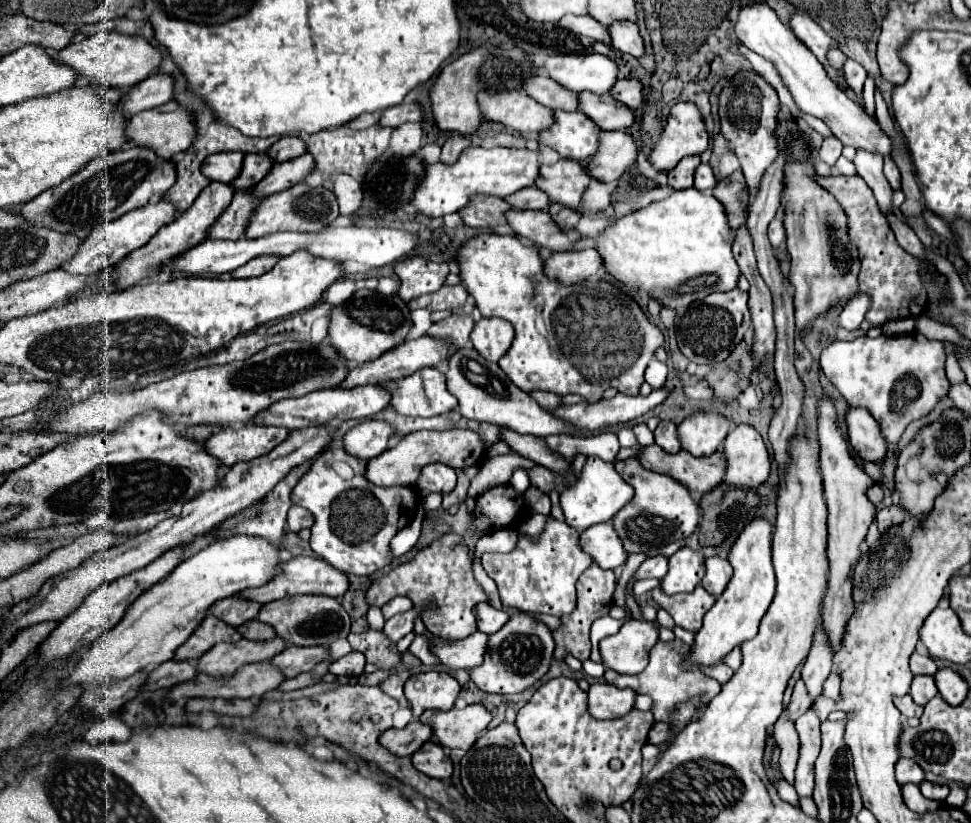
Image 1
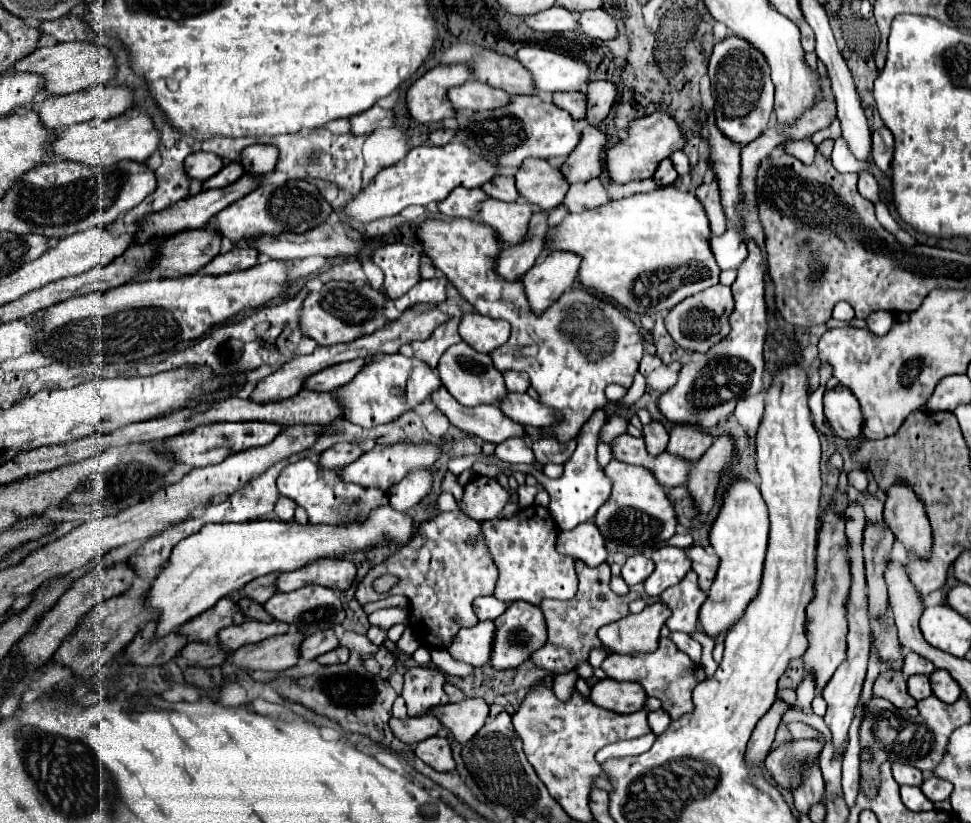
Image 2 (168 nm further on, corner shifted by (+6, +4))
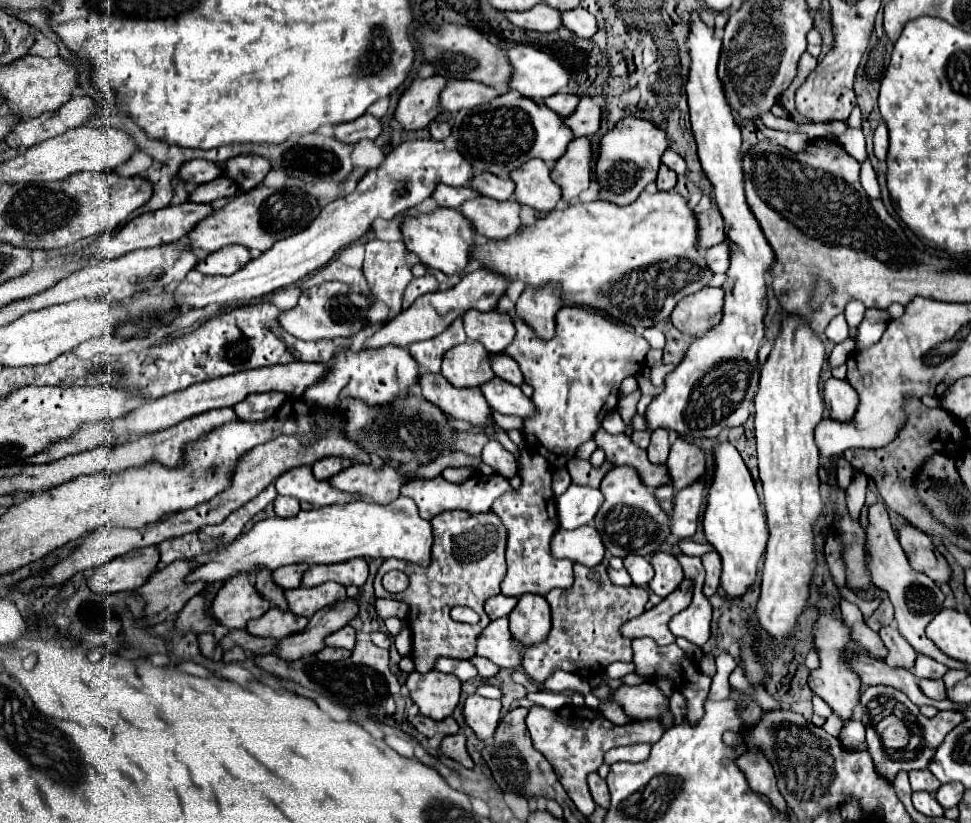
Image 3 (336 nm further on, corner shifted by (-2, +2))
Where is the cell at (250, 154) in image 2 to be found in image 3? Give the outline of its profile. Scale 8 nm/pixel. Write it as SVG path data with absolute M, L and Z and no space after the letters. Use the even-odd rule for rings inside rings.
M260 155L232 157L224 165L224 175L230 177L240 191L254 189L258 183L262 183L268 171L270 171L270 163Z

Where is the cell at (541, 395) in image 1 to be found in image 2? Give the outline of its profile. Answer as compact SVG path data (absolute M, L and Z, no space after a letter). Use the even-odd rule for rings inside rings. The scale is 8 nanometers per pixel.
M504 373L504 381L506 381L508 391L512 393L526 393L530 387L526 373Z

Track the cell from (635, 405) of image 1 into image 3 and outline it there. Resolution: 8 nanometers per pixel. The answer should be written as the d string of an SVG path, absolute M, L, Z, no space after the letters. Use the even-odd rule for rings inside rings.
M500 377L486 381L480 389L488 399L488 405L502 415L518 415L522 419L528 419L530 415L536 413L534 403L520 391L520 387Z

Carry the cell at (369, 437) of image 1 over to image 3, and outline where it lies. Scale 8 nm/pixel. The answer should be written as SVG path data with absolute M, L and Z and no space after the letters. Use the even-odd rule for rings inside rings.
M326 457L326 459L320 459L320 461L316 461L316 463L312 465L312 473L314 473L316 479L326 481L326 479L330 479L332 475L336 475L338 471L342 471L342 469L346 469L346 467L350 467L350 465L352 465L350 459Z

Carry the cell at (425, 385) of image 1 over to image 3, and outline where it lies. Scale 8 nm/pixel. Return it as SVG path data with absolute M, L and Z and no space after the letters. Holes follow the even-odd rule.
M388 345L378 349L360 349L352 351L350 347L338 347L334 351L332 363L328 365L328 373L314 385L310 385L304 391L304 401L312 403L314 407L332 409L338 407L342 399L356 397L364 399L368 405L380 405L380 403L392 403L396 395L408 393L410 385L418 381L420 369L418 363L408 355L406 349Z

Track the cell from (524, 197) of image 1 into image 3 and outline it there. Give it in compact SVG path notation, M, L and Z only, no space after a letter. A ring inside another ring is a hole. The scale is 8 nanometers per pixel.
M492 173L474 175L470 187L474 191L478 191L480 195L486 195L486 197L492 197L492 199L498 199L498 201L508 201L514 195L514 183L510 179L496 177Z

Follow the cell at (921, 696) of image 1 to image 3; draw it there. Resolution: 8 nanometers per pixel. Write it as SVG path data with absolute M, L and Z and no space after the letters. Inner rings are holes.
M920 679L918 681L918 685L920 685L920 689L922 689L922 693L926 695L926 697L930 697L930 699L936 699L936 701L940 701L940 699L944 699L946 697L946 685L944 685L944 681L942 679Z

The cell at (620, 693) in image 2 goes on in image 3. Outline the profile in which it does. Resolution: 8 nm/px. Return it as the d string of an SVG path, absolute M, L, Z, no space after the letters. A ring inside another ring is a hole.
M646 681L636 687L622 685L612 695L616 701L620 701L626 715L630 715L632 719L640 719L640 721L660 719L670 709L668 697L652 681Z

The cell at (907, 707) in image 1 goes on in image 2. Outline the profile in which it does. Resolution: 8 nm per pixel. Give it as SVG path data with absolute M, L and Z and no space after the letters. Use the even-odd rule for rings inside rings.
M882 671L874 683L874 695L888 699L900 709L910 709L916 705L916 701L906 691L906 679L902 677L902 673Z

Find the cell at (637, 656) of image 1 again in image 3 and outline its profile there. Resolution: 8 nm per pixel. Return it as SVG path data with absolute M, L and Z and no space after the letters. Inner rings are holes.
M684 579L676 591L672 591L668 597L664 597L658 605L644 611L640 617L630 619L622 627L622 635L636 639L636 637L652 637L660 645L672 643L676 637L670 633L668 623L670 619L684 611L688 603L692 601L692 581Z

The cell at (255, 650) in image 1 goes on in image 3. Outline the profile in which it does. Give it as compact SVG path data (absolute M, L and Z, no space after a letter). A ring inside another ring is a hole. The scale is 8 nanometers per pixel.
M272 607L260 619L252 619L252 623L248 623L246 629L256 637L284 639L292 633L302 631L306 625L308 625L306 617L294 615L292 611L282 611L278 607Z

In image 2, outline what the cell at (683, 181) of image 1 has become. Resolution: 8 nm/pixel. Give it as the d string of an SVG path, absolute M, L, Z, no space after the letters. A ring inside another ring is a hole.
M664 159L664 161L658 165L656 173L654 173L656 185L658 185L658 187L666 187L666 185L672 185L676 179L678 179L678 173L676 173L672 161L670 161L670 159Z

